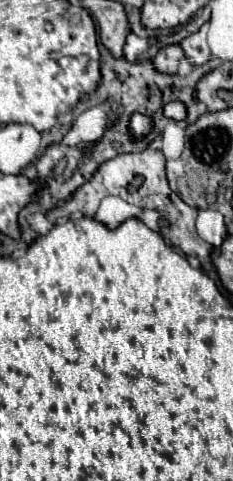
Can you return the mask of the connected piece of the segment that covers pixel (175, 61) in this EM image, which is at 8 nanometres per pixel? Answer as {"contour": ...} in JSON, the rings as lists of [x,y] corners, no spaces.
{"contour":[[[179,43],[165,45],[165,47],[159,49],[159,53],[153,57],[155,69],[159,69],[161,73],[177,73],[177,67],[179,67],[181,59],[185,59],[185,53],[183,53],[183,49],[181,49]]]}

